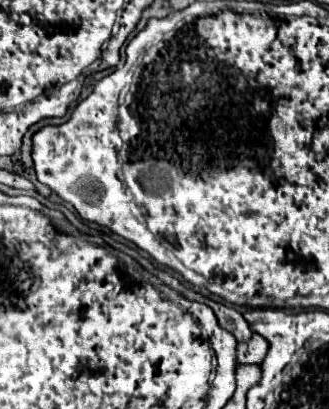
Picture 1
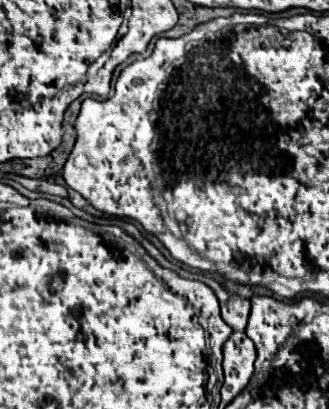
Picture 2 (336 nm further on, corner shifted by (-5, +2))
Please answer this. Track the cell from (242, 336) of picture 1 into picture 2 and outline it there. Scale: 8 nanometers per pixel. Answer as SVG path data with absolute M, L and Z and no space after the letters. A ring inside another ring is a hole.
M210 278L210 288L214 290L214 294L220 300L220 310L222 310L222 318L226 324L230 324L234 330L244 330L246 322L248 322L248 314L250 314L250 300L248 298L240 298L236 294L230 294L222 284L218 284L216 280Z

